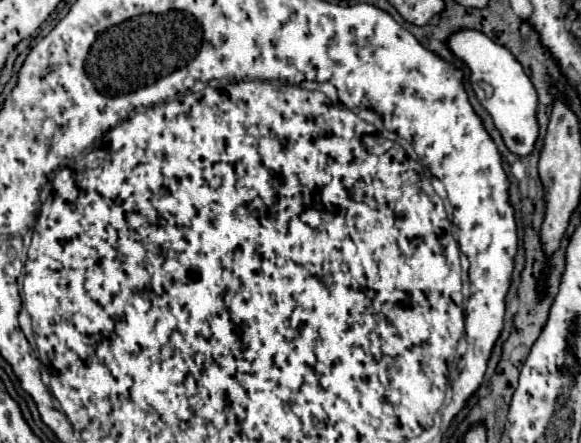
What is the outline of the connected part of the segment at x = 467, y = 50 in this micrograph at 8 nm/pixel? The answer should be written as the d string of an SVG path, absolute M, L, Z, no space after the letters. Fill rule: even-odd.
M477 30L453 32L447 38L447 46L469 68L469 82L475 90L475 96L491 114L507 148L517 156L527 156L539 136L539 124L535 118L537 92L531 80L525 76L521 64L511 56L511 52L507 52L507 48L495 44L491 38Z

